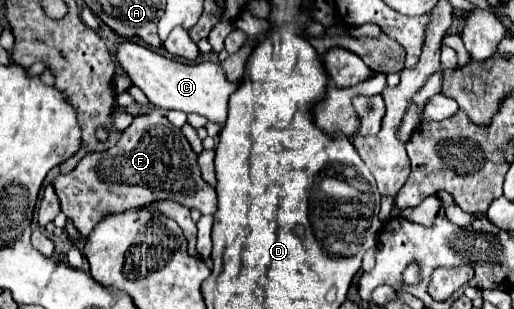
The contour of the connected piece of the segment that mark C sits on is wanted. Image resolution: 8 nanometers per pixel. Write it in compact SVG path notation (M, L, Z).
M121 40L115 52L117 64L125 70L131 82L143 90L149 102L163 110L183 110L183 112L197 112L207 116L213 122L225 124L227 118L227 102L237 84L225 78L225 72L217 62L201 62L201 64L181 64L169 60L165 56L155 54L147 46L141 46L133 40Z

